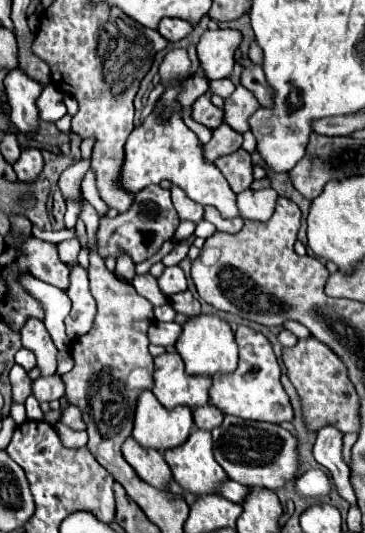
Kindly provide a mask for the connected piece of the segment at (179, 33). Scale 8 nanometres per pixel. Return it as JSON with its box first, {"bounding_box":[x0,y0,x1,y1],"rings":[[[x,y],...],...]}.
{"bounding_box":[157,17,191,41],"rings":[[[165,17],[159,23],[157,31],[169,41],[179,41],[179,39],[183,39],[191,33],[191,23],[183,21],[183,19],[177,19],[177,17]]]}

